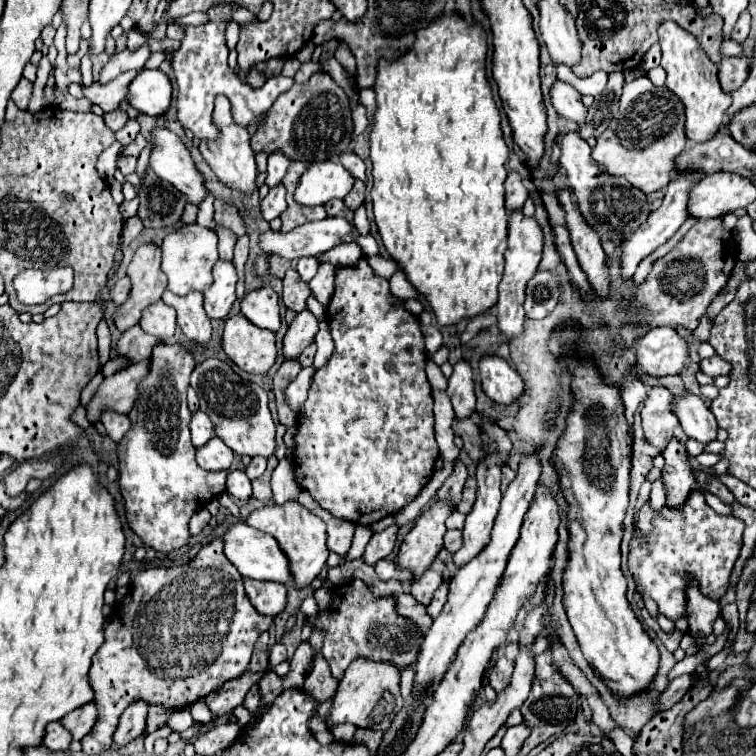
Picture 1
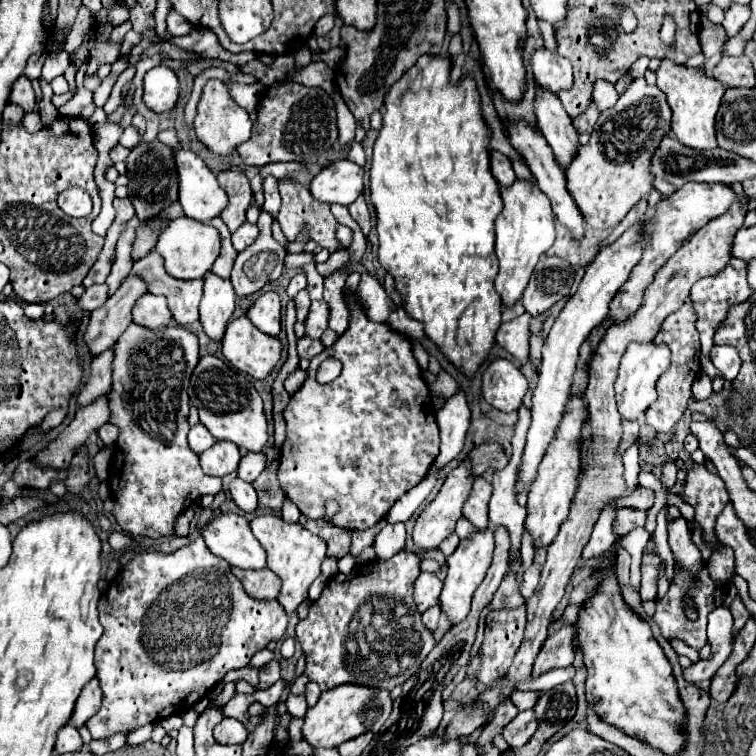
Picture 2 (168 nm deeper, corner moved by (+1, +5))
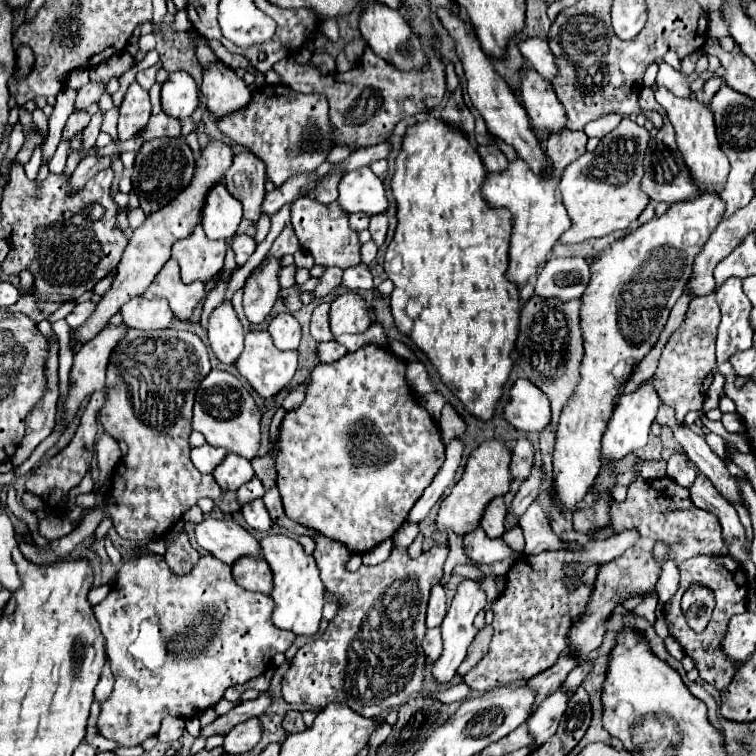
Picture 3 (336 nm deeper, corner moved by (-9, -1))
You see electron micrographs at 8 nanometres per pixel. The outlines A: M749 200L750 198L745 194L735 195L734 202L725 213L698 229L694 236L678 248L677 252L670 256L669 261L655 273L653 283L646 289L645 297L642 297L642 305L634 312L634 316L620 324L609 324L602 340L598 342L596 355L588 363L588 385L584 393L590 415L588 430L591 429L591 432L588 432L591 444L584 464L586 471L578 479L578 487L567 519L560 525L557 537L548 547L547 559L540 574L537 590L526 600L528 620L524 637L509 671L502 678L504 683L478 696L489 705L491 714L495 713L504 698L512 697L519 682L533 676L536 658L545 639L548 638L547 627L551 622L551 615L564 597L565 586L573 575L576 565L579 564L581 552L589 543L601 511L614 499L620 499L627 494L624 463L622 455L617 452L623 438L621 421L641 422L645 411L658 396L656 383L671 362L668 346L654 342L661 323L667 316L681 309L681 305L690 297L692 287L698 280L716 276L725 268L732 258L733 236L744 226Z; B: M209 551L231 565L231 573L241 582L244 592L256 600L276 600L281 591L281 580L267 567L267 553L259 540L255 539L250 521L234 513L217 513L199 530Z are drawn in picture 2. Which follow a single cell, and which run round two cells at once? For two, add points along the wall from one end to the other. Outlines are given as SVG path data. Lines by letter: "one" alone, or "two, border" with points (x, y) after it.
A: two, border (653, 341), (632, 342), (625, 349), (620, 359), (613, 391), (616, 409), (622, 419)
B: two, border (232, 567), (237, 566), (250, 569), (266, 567)

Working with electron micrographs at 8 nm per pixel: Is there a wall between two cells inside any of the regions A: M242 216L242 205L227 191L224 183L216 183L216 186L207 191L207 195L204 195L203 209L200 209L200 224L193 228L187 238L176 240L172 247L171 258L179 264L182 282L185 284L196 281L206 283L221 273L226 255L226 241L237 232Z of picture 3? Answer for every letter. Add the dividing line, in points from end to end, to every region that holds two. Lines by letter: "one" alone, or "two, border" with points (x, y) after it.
A: two, border (200, 224), (203, 232), (209, 238), (226, 240)

